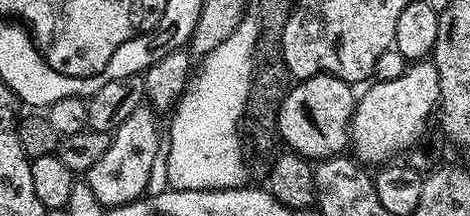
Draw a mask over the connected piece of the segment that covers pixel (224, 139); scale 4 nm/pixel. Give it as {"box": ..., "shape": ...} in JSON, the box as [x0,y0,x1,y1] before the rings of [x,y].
{"box":[166,17,259,190],"shape":[[[245,17],[226,41],[202,59],[199,64],[201,67],[195,68],[187,90],[171,112],[172,128],[166,131],[166,140],[169,143],[169,181],[175,190],[228,190],[231,187],[245,186],[246,159],[240,142],[240,118],[244,112],[246,97],[250,93],[252,58],[259,28],[255,18]]]}

